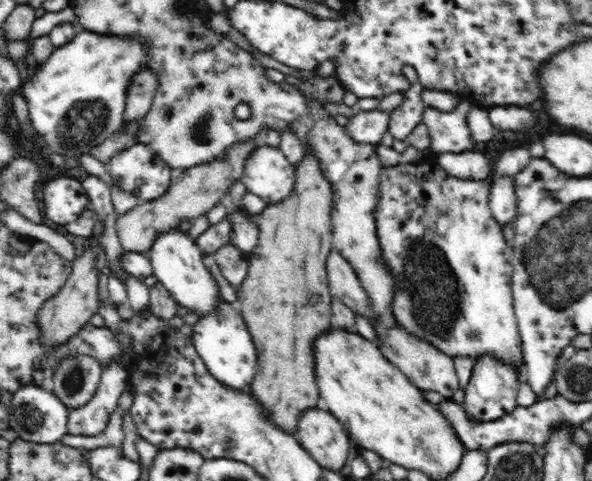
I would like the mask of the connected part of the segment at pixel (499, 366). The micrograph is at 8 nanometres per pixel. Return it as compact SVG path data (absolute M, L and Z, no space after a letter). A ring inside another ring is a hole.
M482 355L475 361L472 375L465 387L465 398L462 403L473 422L486 423L501 419L503 415L512 413L517 406L516 394L520 389L520 370L511 363L505 363L492 355Z

